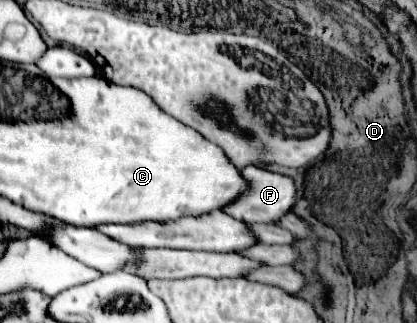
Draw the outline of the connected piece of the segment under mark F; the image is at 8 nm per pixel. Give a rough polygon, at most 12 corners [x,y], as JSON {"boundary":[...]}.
{"boundary":[[245,167],[247,193],[223,213],[275,223],[297,199],[291,177]]}

